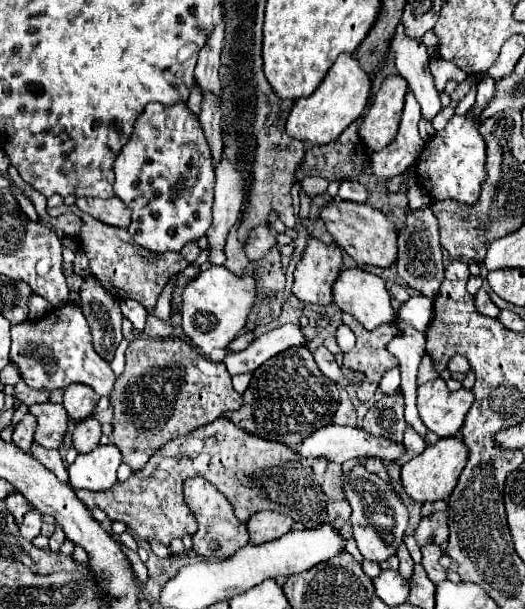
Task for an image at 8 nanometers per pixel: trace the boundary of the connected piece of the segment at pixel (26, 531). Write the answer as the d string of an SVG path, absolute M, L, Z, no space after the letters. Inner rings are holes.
M30 511L28 515L24 515L24 523L20 525L20 535L26 541L32 541L34 537L40 535L40 525L42 525L40 517L42 517L40 511Z

